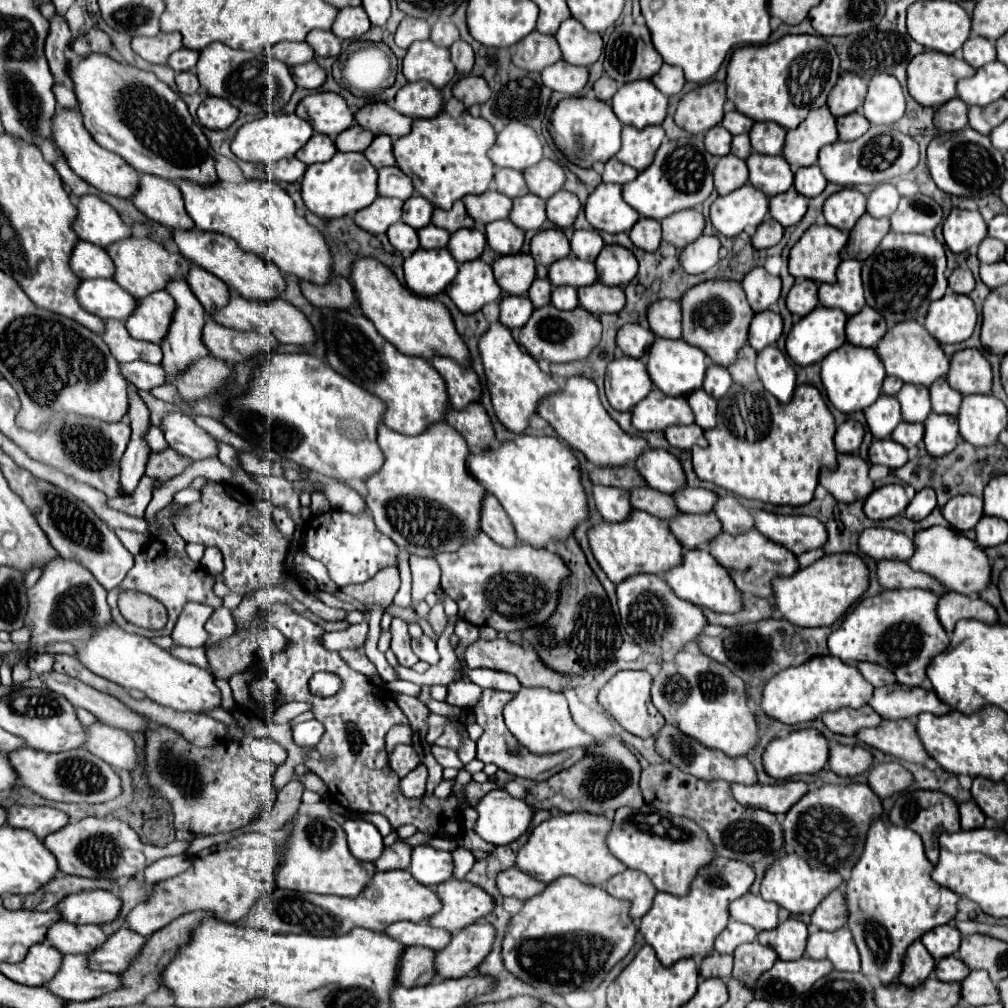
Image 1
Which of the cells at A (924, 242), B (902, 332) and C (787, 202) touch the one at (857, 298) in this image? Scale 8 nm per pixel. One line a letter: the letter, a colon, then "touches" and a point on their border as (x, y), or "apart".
A: touches (862, 283)
B: apart
C: apart

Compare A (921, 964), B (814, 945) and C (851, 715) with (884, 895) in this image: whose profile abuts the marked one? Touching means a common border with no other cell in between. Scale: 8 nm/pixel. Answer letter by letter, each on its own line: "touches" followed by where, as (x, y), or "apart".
A: touches (903, 957)
B: touches (855, 946)
C: apart

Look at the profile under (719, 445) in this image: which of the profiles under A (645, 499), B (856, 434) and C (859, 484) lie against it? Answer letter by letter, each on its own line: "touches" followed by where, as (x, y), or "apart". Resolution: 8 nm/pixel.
A: apart
B: touches (834, 442)
C: touches (828, 467)

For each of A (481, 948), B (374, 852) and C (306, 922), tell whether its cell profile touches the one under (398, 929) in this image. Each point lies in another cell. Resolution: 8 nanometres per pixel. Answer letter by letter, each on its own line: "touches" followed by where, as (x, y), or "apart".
A: touches (444, 944)
B: apart
C: touches (402, 920)

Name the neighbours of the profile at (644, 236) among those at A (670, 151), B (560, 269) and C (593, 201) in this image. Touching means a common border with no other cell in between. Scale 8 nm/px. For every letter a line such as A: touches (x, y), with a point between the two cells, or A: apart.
A: touches (650, 218)
B: apart
C: touches (634, 224)

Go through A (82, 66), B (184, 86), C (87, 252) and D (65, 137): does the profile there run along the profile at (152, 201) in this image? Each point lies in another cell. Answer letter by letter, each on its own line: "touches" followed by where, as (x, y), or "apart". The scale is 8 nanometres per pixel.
A: touches (157, 175)
B: apart
C: apart
D: touches (136, 185)

